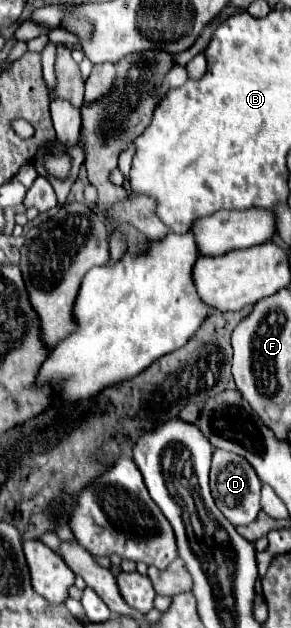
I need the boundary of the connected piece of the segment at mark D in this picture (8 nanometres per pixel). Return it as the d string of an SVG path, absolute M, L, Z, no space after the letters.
M215 450L213 452L213 462L211 462L211 494L217 504L217 508L223 512L223 516L233 524L233 526L245 526L251 524L257 514L261 512L261 502L259 502L259 492L261 492L261 482L251 464L233 452L227 450Z

